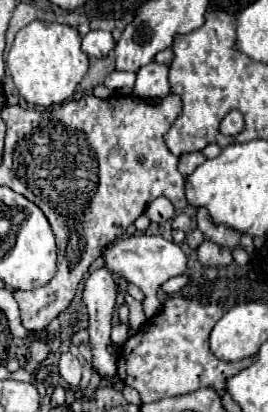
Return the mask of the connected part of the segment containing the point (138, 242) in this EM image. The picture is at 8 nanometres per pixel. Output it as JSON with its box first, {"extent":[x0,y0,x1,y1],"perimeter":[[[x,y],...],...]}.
{"extent":[104,234,188,318],"perimeter":[[[134,234],[130,238],[120,238],[116,242],[112,242],[110,248],[104,250],[104,260],[106,260],[106,268],[122,278],[126,278],[128,282],[136,284],[144,296],[146,296],[146,306],[144,306],[144,314],[148,318],[152,318],[158,310],[160,310],[160,300],[156,298],[156,290],[172,276],[184,274],[188,268],[188,258],[186,252],[174,244],[172,240],[166,240],[162,236],[148,236],[148,234]]]}

